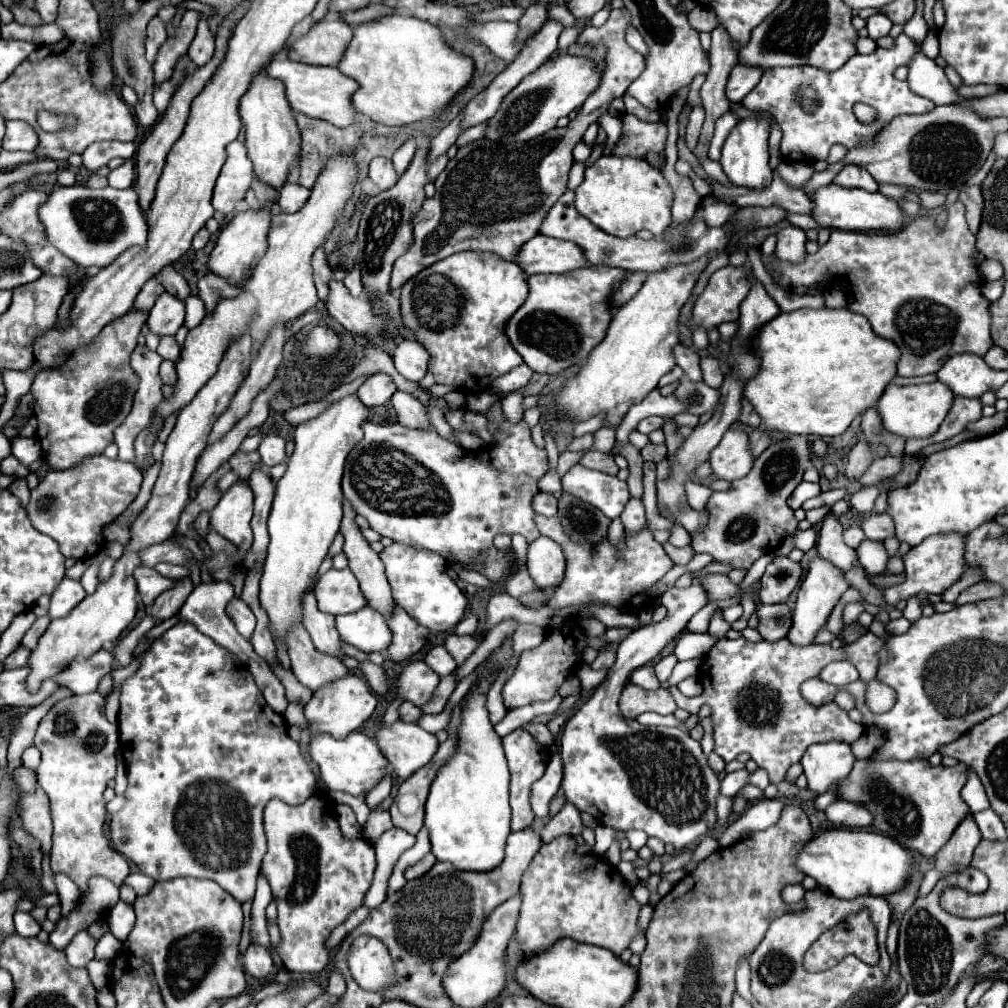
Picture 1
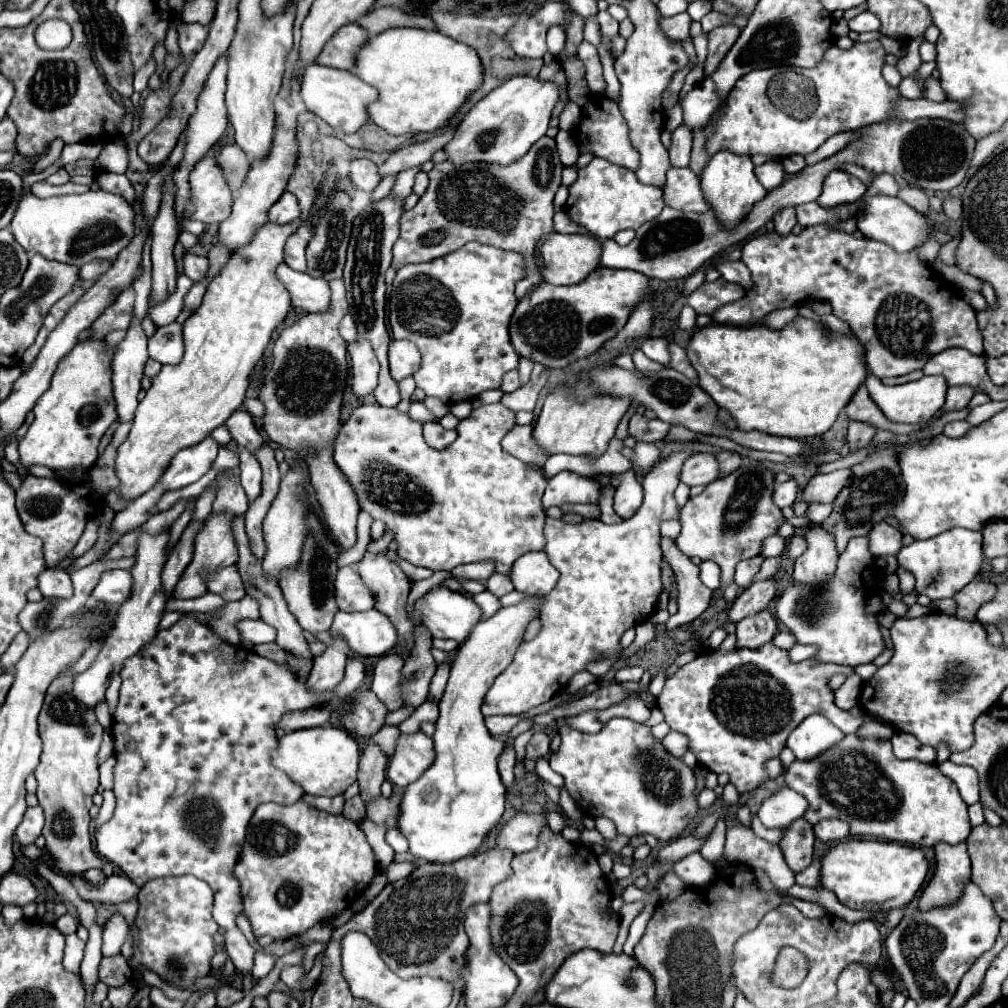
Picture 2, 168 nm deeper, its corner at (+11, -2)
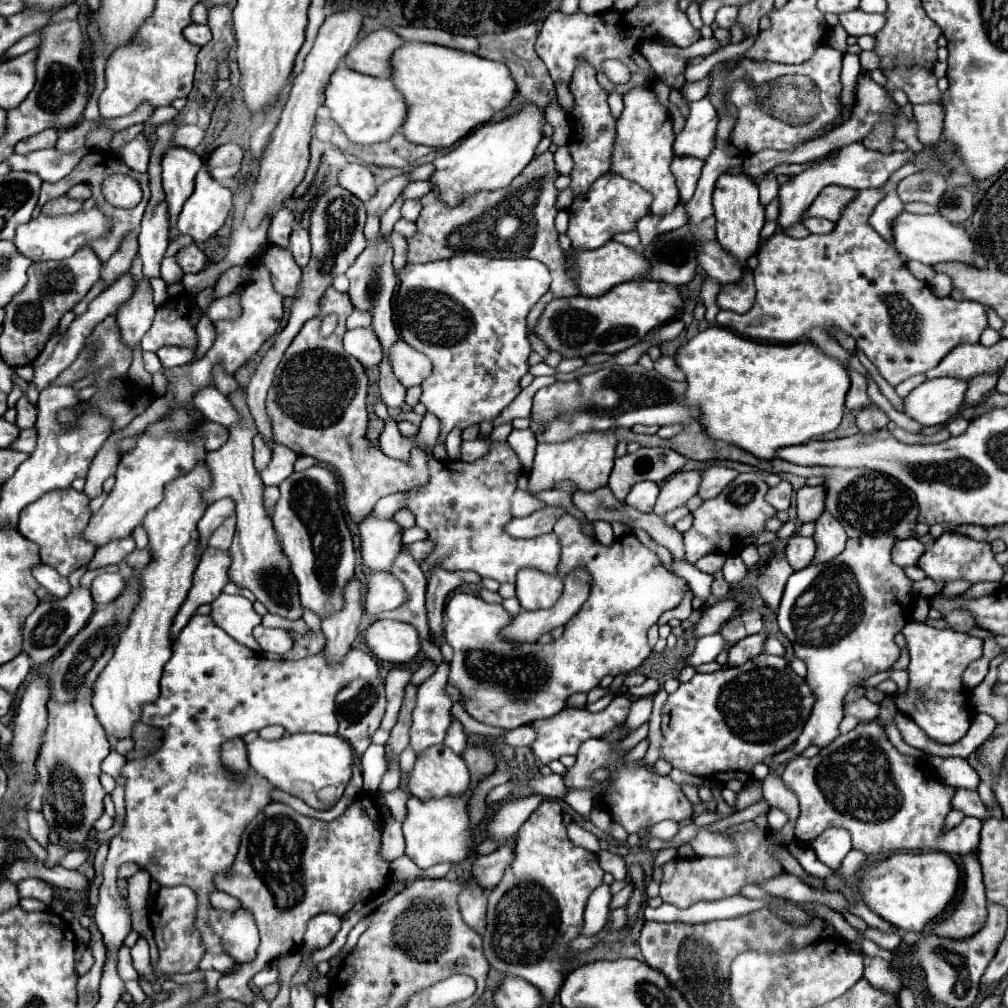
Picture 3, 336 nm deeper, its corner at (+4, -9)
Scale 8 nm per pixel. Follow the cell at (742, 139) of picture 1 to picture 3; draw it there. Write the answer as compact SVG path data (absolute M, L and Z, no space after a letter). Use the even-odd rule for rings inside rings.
M720 175L712 195L714 217L716 217L716 239L726 253L730 253L740 267L746 267L746 261L756 255L760 247L760 229L766 221L764 207L758 201L758 187L746 175Z

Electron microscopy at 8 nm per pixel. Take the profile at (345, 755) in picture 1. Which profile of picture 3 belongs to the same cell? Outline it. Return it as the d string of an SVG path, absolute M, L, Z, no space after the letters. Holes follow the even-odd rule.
M294 733L284 735L274 741L256 737L246 745L250 767L266 777L274 787L300 797L314 809L332 807L344 793L354 765L354 753L348 741L342 741L338 735L320 735L320 733Z

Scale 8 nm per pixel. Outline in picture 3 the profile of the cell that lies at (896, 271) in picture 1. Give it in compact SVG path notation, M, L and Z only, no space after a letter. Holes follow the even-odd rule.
M882 189L858 191L846 209L842 209L834 231L828 235L808 235L804 239L794 239L780 231L766 239L758 251L760 265L754 269L758 289L754 307L744 315L720 311L718 325L736 331L742 337L768 343L804 341L808 339L812 327L818 327L830 335L830 327L836 327L856 339L856 347L876 365L878 373L892 387L912 375L926 373L928 369L936 367L956 345L978 343L982 331L988 327L986 307L978 301L954 301L952 297L938 299L924 281L918 281L908 271L898 253L868 223L874 207L884 197L886 193Z

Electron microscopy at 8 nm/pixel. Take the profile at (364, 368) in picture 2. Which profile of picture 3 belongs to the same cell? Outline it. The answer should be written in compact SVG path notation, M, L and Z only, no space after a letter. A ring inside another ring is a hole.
M372 327L350 329L344 335L344 349L356 357L364 367L376 367L382 361L382 345Z

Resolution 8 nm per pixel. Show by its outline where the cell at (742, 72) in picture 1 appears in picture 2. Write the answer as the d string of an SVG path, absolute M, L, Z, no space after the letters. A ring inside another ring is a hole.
M705 78L699 86L695 86L685 102L683 102L683 118L689 128L701 128L709 116L721 106L721 98L715 90L715 82L711 78Z

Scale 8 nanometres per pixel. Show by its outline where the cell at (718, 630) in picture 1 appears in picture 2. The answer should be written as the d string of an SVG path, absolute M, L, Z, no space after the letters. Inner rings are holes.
M739 468L711 482L699 496L689 498L681 508L681 534L675 538L675 544L685 556L699 556L701 560L711 560L721 568L719 592L733 582L737 562L759 556L763 540L777 534L777 528L783 524L783 514L773 504L775 486L777 480L771 470Z

